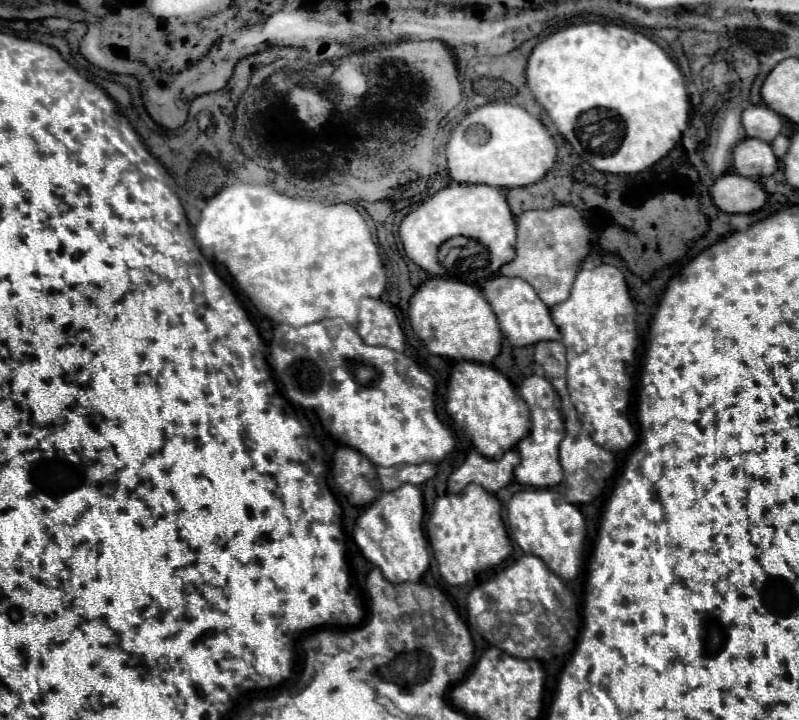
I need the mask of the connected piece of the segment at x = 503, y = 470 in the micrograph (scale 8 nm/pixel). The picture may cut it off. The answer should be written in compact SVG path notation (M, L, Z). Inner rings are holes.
M515 449L507 451L501 459L487 459L477 451L471 451L465 463L453 471L447 479L447 491L459 493L465 485L477 483L489 493L497 493L513 479L513 469L519 465L519 453Z

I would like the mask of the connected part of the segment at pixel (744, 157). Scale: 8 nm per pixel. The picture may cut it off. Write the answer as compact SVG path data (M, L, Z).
M747 137L733 149L733 167L743 177L759 179L773 175L779 167L779 161L769 143Z

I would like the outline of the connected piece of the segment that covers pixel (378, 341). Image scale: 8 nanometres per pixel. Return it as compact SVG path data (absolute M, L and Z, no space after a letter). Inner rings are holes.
M361 299L355 329L367 345L383 345L393 351L405 349L405 337L391 305L381 299Z

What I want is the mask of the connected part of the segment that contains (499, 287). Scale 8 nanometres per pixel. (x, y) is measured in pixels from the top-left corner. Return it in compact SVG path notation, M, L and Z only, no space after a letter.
M495 275L483 285L483 297L493 307L493 313L497 315L497 321L499 321L503 335L515 347L527 347L527 345L535 345L539 341L559 341L561 339L559 329L551 321L549 307L537 297L535 289L527 281Z

